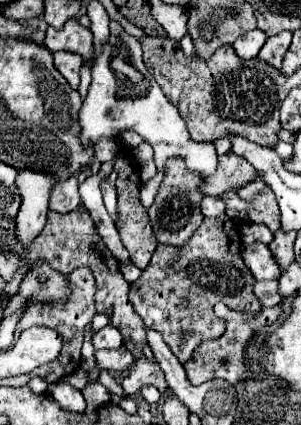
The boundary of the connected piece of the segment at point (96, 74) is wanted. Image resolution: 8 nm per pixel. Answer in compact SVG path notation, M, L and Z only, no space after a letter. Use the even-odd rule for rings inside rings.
M123 35L121 39L117 37L109 37L105 51L101 57L97 57L95 65L93 65L93 81L89 85L87 97L83 99L83 105L79 109L79 125L81 125L81 145L83 147L93 147L99 139L107 137L119 137L123 131L131 129L137 131L147 143L151 143L153 151L155 151L155 165L157 165L157 174L145 183L140 185L140 199L145 208L149 208L157 195L161 181L163 180L163 166L169 157L181 157L185 161L185 165L199 173L199 175L213 175L213 171L217 169L217 153L213 143L197 143L193 139L189 139L189 131L185 127L185 121L181 119L179 111L167 101L167 97L163 95L161 87L157 85L155 77L145 69L143 59L141 59L141 45L135 37ZM117 41L123 45L121 49L125 49L127 61L145 75L145 79L149 81L149 89L145 93L135 93L133 89L129 89L129 81L123 77L123 81L119 79L119 75L111 69L111 61L117 55Z

